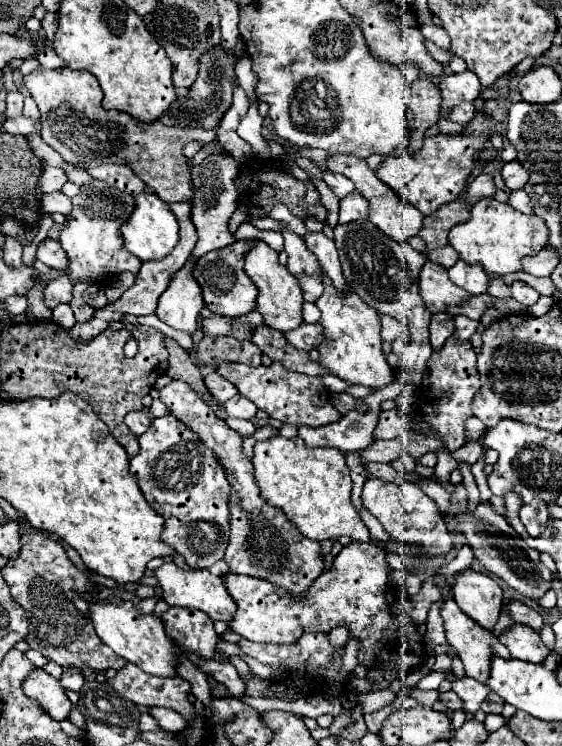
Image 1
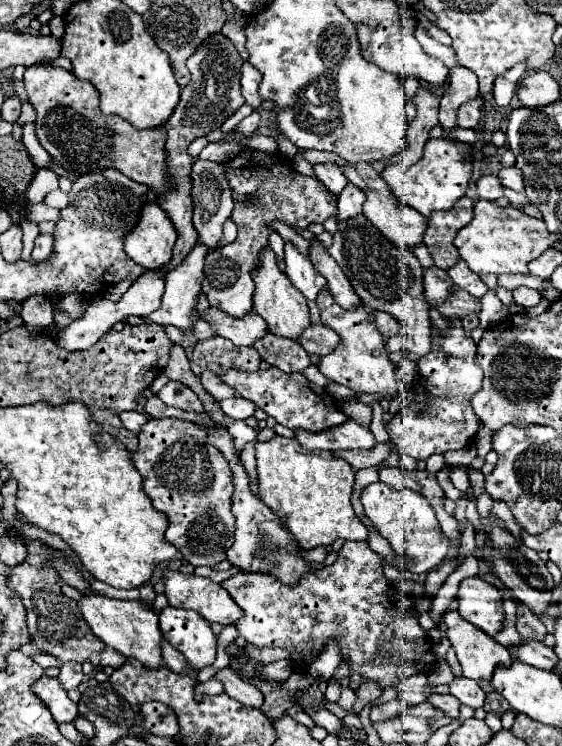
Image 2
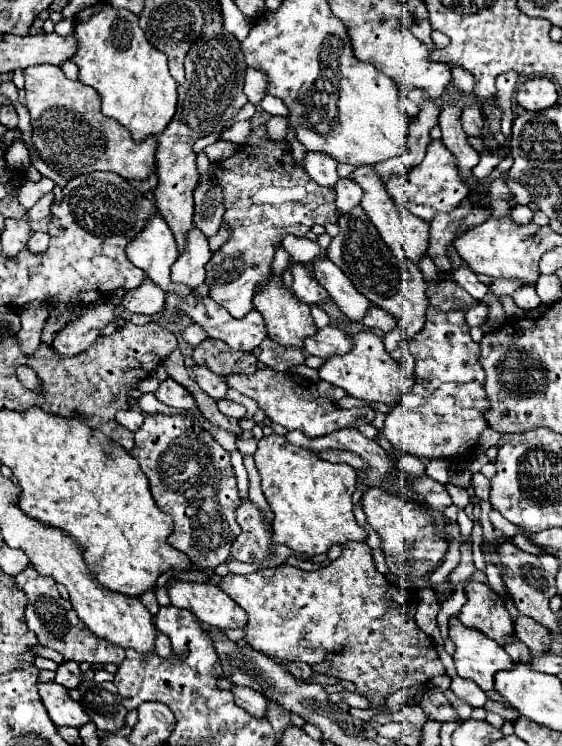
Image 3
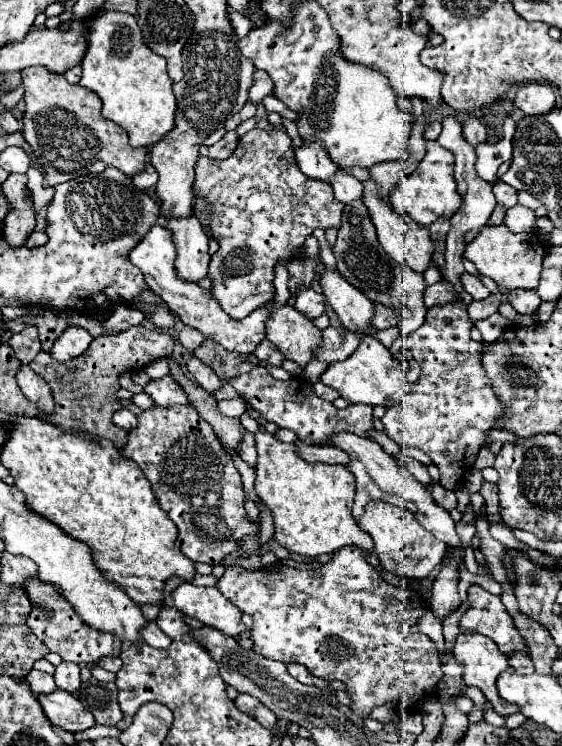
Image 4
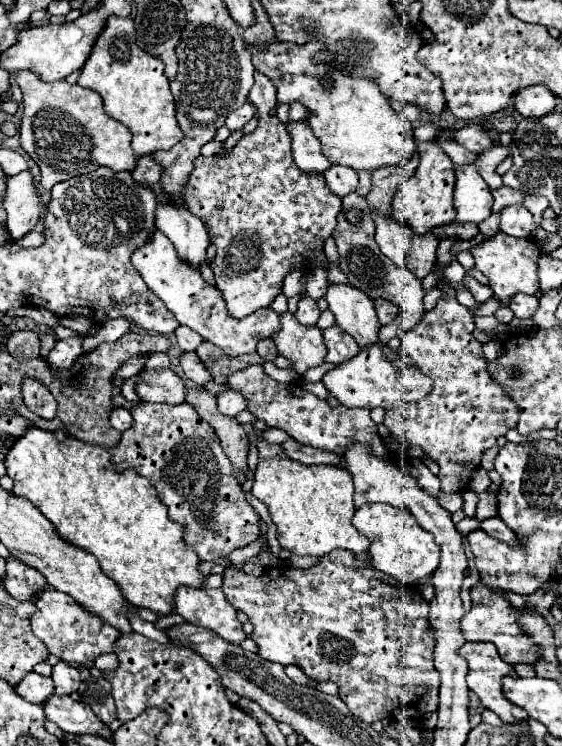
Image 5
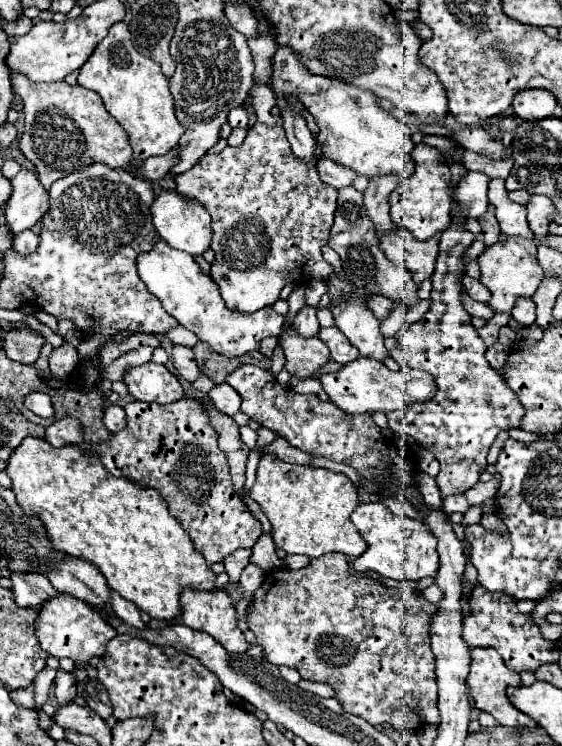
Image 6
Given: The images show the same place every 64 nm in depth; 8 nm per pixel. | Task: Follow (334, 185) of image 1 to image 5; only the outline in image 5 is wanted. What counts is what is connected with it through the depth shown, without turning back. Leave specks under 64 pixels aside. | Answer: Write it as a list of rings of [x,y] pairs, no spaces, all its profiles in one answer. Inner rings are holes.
[[[288,122],[286,130],[292,138],[292,154],[300,170],[322,174],[326,168],[330,168],[328,158],[320,150],[320,142],[316,140],[306,122]]]

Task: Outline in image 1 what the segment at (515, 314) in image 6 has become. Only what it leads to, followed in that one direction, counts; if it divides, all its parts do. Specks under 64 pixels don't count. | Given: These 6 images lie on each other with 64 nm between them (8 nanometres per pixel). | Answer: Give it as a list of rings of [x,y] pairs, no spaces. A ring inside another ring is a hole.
[[[516,282],[516,284],[512,286],[512,298],[516,298],[516,300],[518,300],[520,304],[524,304],[524,306],[534,306],[534,304],[538,302],[540,294],[538,294],[534,288],[526,286],[524,282]]]

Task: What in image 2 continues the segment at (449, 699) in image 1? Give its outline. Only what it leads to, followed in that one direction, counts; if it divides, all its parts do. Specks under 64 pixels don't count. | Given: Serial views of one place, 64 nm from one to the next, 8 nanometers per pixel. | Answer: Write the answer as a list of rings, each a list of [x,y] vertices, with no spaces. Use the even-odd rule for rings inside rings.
[[[430,694],[430,696],[428,696],[428,702],[430,702],[436,710],[444,712],[444,714],[450,716],[450,718],[456,718],[456,714],[458,714],[460,702],[458,702],[458,698],[454,698],[452,694]]]

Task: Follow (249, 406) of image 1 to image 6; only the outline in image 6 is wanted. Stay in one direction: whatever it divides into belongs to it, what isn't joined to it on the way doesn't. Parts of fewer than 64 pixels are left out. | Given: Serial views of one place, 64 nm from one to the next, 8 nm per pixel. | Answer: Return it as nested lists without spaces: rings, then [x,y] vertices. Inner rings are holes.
[[[226,382],[220,384],[220,386],[214,386],[208,392],[208,398],[214,404],[214,408],[220,410],[222,414],[232,416],[232,414],[236,414],[240,410],[240,396],[238,396],[238,392],[232,386],[228,386]]]

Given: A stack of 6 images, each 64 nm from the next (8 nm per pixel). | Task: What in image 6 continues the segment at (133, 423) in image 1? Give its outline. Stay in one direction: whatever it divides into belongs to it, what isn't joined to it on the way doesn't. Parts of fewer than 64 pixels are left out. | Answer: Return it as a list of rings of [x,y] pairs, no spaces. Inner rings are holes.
[[[106,406],[102,422],[110,432],[118,432],[126,424],[126,414],[124,414],[124,410],[120,406]]]

